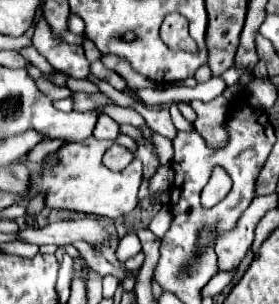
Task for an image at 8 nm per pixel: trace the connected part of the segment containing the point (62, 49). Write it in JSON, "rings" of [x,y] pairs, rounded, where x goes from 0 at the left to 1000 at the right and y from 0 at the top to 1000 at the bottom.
{"rings":[[[147,56],[125,82],[118,109],[118,148],[133,168],[176,201],[183,220],[240,240],[269,260],[305,260],[319,247],[319,201],[305,194],[297,155],[247,148],[233,135],[211,135],[183,115],[176,76]]]}

